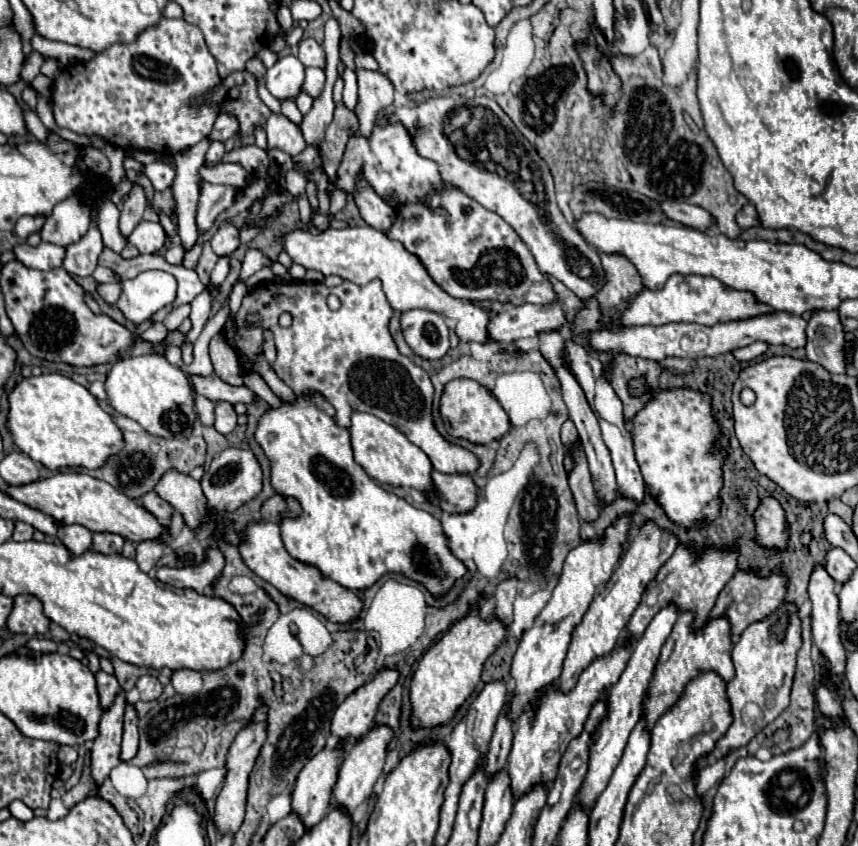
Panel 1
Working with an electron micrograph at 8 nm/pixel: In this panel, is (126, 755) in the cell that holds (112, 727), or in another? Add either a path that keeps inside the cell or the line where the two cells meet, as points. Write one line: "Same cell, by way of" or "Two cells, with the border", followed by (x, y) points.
Two cells, with the border (121, 762), (120, 753), (121, 740), (123, 737), (124, 715), (126, 712), (126, 707), (129, 704)

